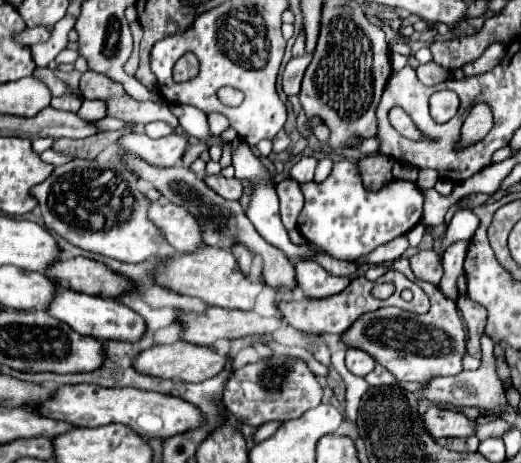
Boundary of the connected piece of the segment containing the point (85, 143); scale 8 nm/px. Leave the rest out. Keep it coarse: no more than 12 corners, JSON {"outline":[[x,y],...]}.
{"outline":[[130,130],[98,132],[88,138],[58,138],[56,150],[94,158]]}

